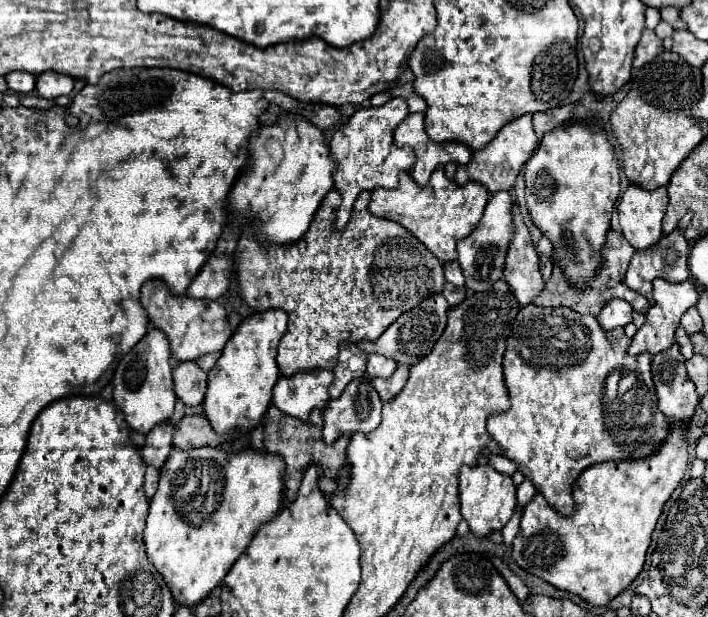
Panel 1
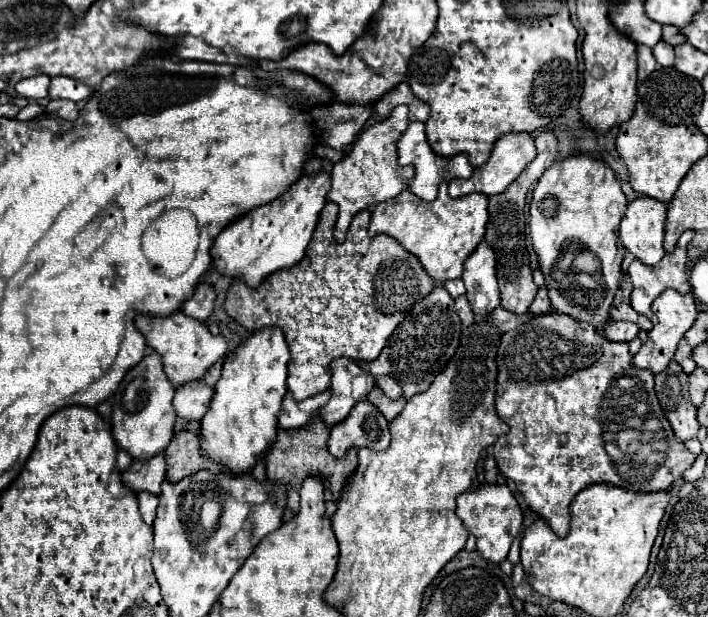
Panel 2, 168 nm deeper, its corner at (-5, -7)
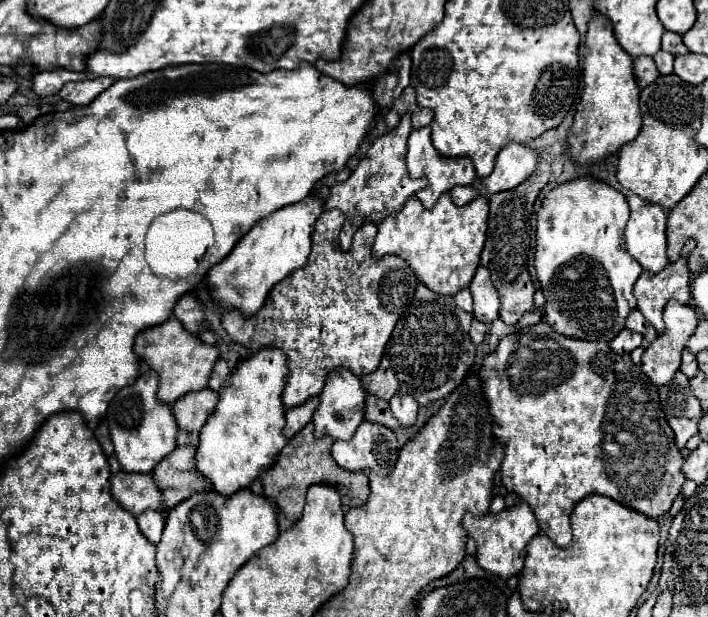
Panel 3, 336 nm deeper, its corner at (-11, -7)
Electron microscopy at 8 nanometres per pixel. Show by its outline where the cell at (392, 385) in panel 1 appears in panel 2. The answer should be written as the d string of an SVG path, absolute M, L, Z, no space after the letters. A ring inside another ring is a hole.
M374 387L374 389L368 393L368 401L374 403L388 421L392 421L392 419L404 409L404 405L406 405L406 399L404 399L404 397L396 399L396 401L394 401L394 399L388 399L388 397L382 393L382 389L378 389L378 387Z

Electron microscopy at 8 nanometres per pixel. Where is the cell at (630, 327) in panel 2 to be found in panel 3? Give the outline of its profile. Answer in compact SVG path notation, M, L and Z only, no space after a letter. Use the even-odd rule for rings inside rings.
M622 329L616 335L616 339L610 343L610 349L614 353L632 353L640 345L642 345L642 337L638 333L632 333L630 329Z

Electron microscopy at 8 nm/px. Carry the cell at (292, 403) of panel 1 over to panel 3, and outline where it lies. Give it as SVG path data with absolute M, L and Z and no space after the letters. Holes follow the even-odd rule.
M312 397L304 405L286 411L286 427L284 427L286 439L292 439L300 429L304 429L304 425L308 425L312 421L312 415L318 407L318 401L320 401L318 397Z

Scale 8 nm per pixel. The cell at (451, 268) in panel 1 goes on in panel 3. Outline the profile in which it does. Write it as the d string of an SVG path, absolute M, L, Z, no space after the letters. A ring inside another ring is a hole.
M462 289L454 295L454 303L462 309L462 311L468 311L472 313L472 297L470 297L470 291L468 289Z

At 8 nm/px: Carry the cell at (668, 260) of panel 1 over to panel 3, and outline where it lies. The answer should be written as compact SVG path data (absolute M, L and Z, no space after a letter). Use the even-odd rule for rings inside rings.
M680 257L676 263L666 265L660 273L642 273L634 287L638 311L654 325L658 333L664 333L662 311L670 299L688 303L690 299L690 271L686 259Z

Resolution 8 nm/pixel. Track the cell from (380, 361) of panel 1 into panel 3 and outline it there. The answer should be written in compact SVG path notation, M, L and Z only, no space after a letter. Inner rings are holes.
M392 397L390 401L390 409L392 415L398 419L400 427L412 427L416 423L416 415L418 415L418 405L414 397Z

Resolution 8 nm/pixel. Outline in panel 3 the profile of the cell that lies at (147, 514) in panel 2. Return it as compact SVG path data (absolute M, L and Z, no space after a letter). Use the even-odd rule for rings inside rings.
M150 511L142 513L140 517L136 517L138 527L142 531L142 535L150 541L150 543L158 543L162 537L162 529L164 529L164 515L160 511Z

